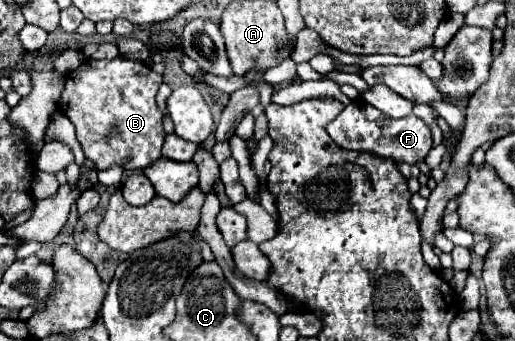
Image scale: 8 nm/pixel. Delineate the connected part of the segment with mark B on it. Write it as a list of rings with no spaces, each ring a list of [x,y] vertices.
[[[123,57],[111,61],[87,61],[67,75],[59,107],[75,125],[83,153],[97,165],[97,169],[107,169],[117,163],[127,171],[137,171],[161,157],[161,147],[167,135],[163,131],[163,113],[155,103],[161,83],[161,75],[149,69],[143,61]]]

